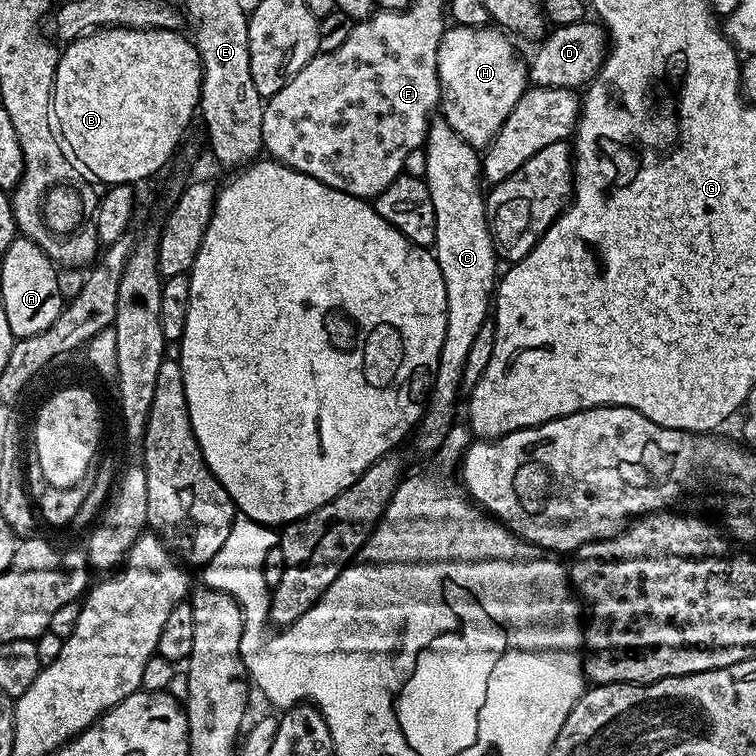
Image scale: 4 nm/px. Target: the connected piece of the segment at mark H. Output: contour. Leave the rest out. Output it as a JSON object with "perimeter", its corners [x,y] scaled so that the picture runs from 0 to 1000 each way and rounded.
{"perimeter":[[[603,32],[589,36],[579,61],[585,157],[631,198],[651,189],[664,161],[680,146],[680,135],[690,130],[701,111],[694,81],[688,81],[676,56],[673,44],[656,34]]]}

